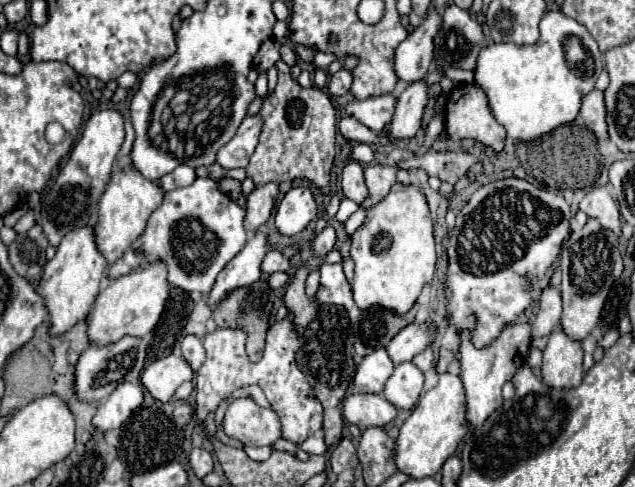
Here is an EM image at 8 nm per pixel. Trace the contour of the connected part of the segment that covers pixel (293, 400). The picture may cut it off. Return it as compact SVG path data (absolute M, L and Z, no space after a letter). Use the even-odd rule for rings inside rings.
M288 312L284 320L276 320L276 336L274 348L268 348L268 364L254 364L246 354L246 336L240 330L218 328L210 336L204 338L206 360L202 368L196 372L196 418L198 422L206 422L208 414L218 408L222 400L230 396L230 390L238 390L246 384L258 384L266 394L272 410L278 414L282 424L282 438L290 442L304 442L308 436L314 436L322 430L322 404L312 394L312 386L306 376L298 370L296 352L300 348L298 330L294 324L294 312Z

